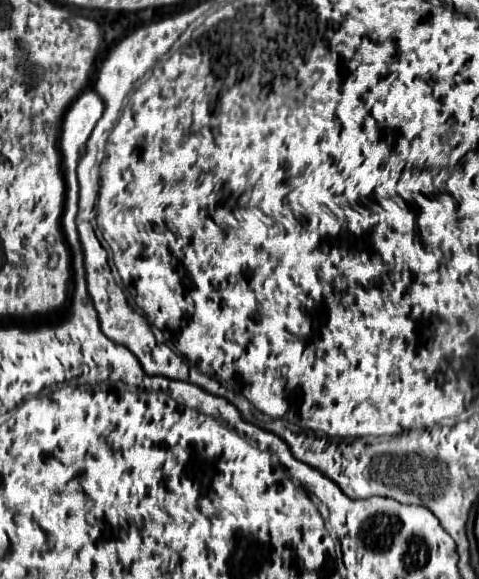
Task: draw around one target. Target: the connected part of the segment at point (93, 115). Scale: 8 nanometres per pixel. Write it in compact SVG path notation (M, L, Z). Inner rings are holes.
M87 89L83 91L75 103L69 107L69 111L65 113L63 117L63 129L61 129L61 153L63 153L63 171L65 171L65 185L67 185L67 195L65 195L65 213L63 213L63 231L65 231L65 239L71 247L73 253L81 253L81 245L73 245L73 241L77 241L77 231L75 231L75 223L73 223L73 217L75 217L75 211L73 211L73 205L77 205L77 175L75 175L75 169L77 169L77 163L79 159L83 157L85 153L85 143L95 127L95 123L101 119L101 113L103 113L103 101L101 97L97 97L97 93L93 89Z

